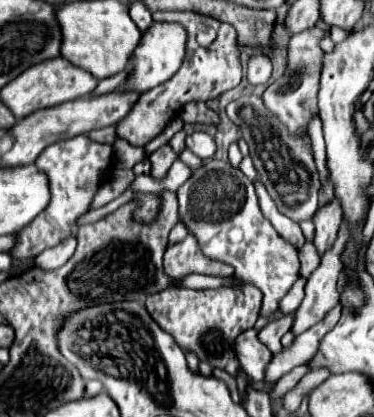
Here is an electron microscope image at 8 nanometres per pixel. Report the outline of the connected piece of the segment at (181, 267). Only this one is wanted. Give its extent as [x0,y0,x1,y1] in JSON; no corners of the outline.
[163,235,233,279]

